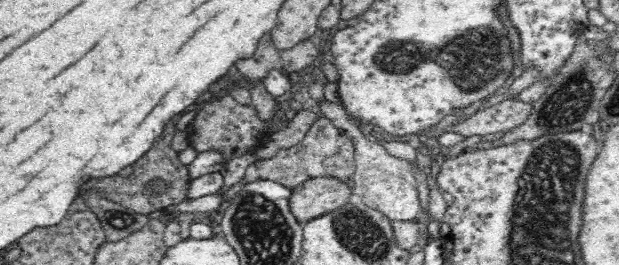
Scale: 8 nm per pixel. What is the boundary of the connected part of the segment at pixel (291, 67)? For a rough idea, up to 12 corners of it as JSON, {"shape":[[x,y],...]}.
{"shape":[[271,33],[249,58],[235,62],[242,78],[263,79],[269,69],[291,73],[320,59],[303,39],[288,49]]}

